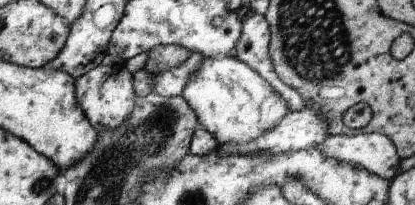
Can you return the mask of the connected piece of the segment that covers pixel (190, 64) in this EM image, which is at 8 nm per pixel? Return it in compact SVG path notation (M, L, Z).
M190 51L189 58L181 66L160 73L150 73L153 76L153 91L164 97L181 96L185 85L191 81L204 60L201 53Z

